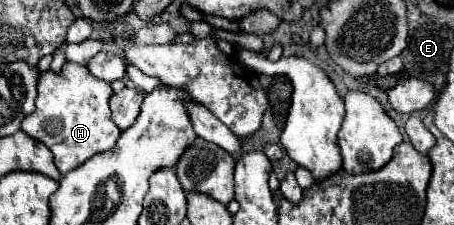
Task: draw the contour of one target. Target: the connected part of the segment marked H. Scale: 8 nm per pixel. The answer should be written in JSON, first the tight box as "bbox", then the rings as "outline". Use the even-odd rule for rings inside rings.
{"bbox":[21,62,121,176],"outline":[[[65,62],[61,72],[39,72],[35,112],[23,118],[21,130],[51,150],[61,176],[65,176],[91,156],[111,150],[121,136],[121,130],[111,120],[111,94],[113,90],[107,82],[91,76],[91,72],[79,64]]]}

